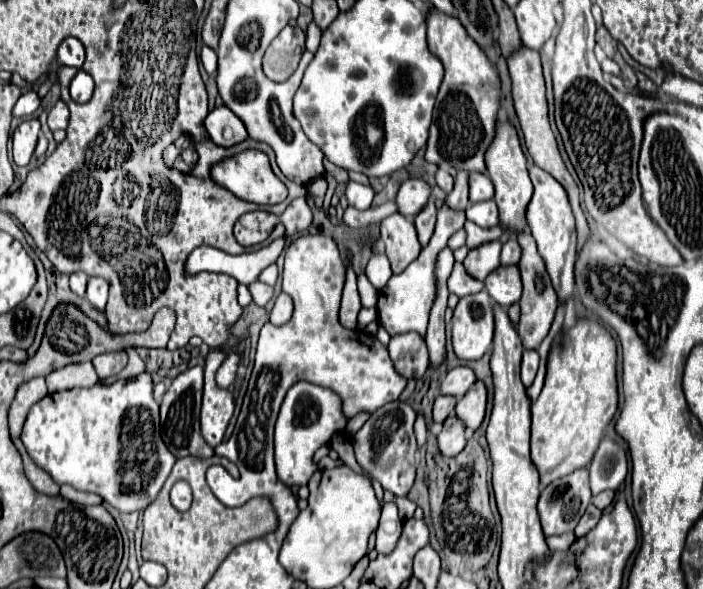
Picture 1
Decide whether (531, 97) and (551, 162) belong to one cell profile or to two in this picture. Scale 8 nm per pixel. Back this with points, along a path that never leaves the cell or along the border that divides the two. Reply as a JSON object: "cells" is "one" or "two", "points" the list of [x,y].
{"cells":"one","points":[[538,130]]}

